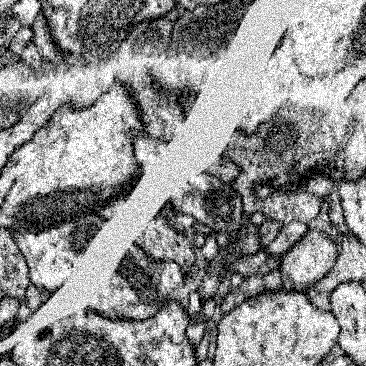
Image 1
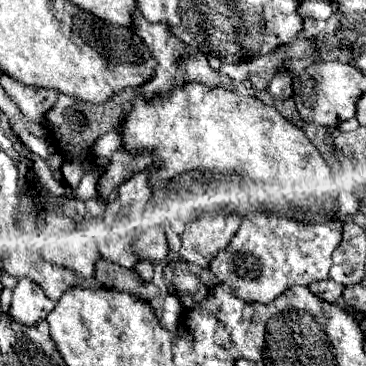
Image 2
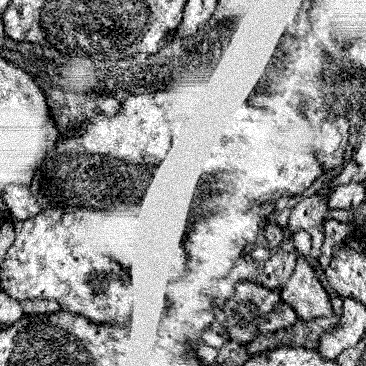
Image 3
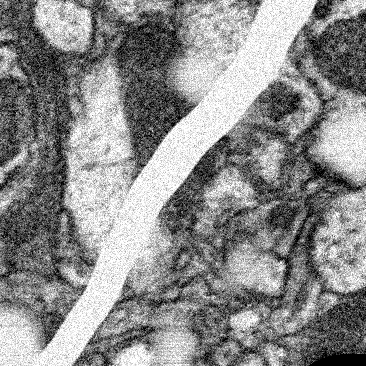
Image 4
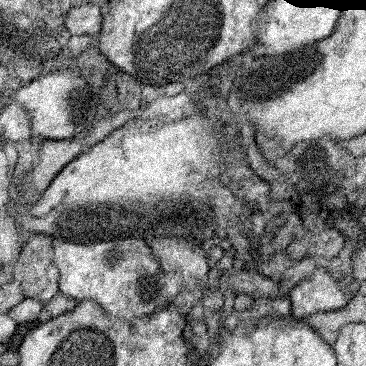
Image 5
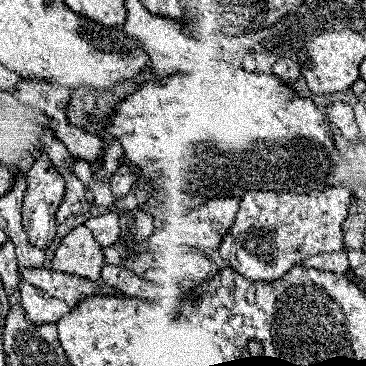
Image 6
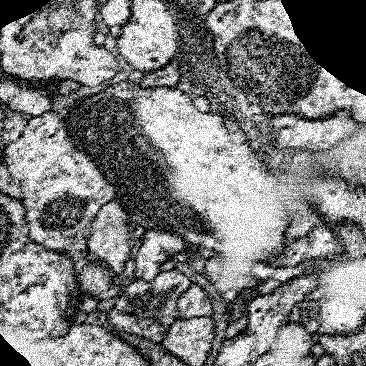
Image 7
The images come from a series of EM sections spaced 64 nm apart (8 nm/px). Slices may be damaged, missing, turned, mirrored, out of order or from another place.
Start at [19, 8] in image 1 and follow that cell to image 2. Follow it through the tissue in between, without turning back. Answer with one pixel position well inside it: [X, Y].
[309, 8]

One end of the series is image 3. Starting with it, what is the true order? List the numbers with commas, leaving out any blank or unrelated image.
3, 4, 7, 6, 2, 5, 1

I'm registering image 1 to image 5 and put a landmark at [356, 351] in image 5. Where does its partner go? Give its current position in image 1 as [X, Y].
[356, 314]

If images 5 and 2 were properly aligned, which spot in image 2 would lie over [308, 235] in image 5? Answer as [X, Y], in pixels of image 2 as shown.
[70, 198]

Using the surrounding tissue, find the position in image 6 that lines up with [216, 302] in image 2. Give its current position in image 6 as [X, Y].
[224, 280]

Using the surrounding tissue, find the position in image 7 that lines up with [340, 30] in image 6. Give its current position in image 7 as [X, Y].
[164, 7]

